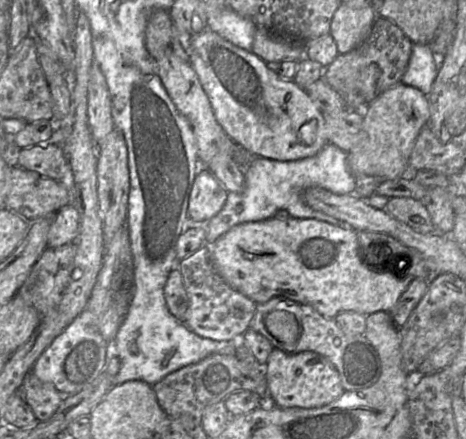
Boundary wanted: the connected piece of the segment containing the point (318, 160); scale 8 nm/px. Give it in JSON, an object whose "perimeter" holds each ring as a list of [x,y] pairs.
{"perimeter":[[[327,143],[316,155],[295,161],[277,161],[262,157],[253,157],[244,169],[245,187],[240,193],[229,192],[226,202],[220,212],[206,224],[206,244],[213,244],[220,236],[228,232],[232,227],[247,223],[257,222],[272,218],[280,210],[285,210],[288,215],[296,219],[314,219],[341,228],[348,227],[345,223],[328,216],[322,212],[308,207],[302,200],[303,192],[311,187],[320,187],[337,195],[352,195],[355,191],[355,176],[351,173],[347,164],[347,154],[332,143]]]}

